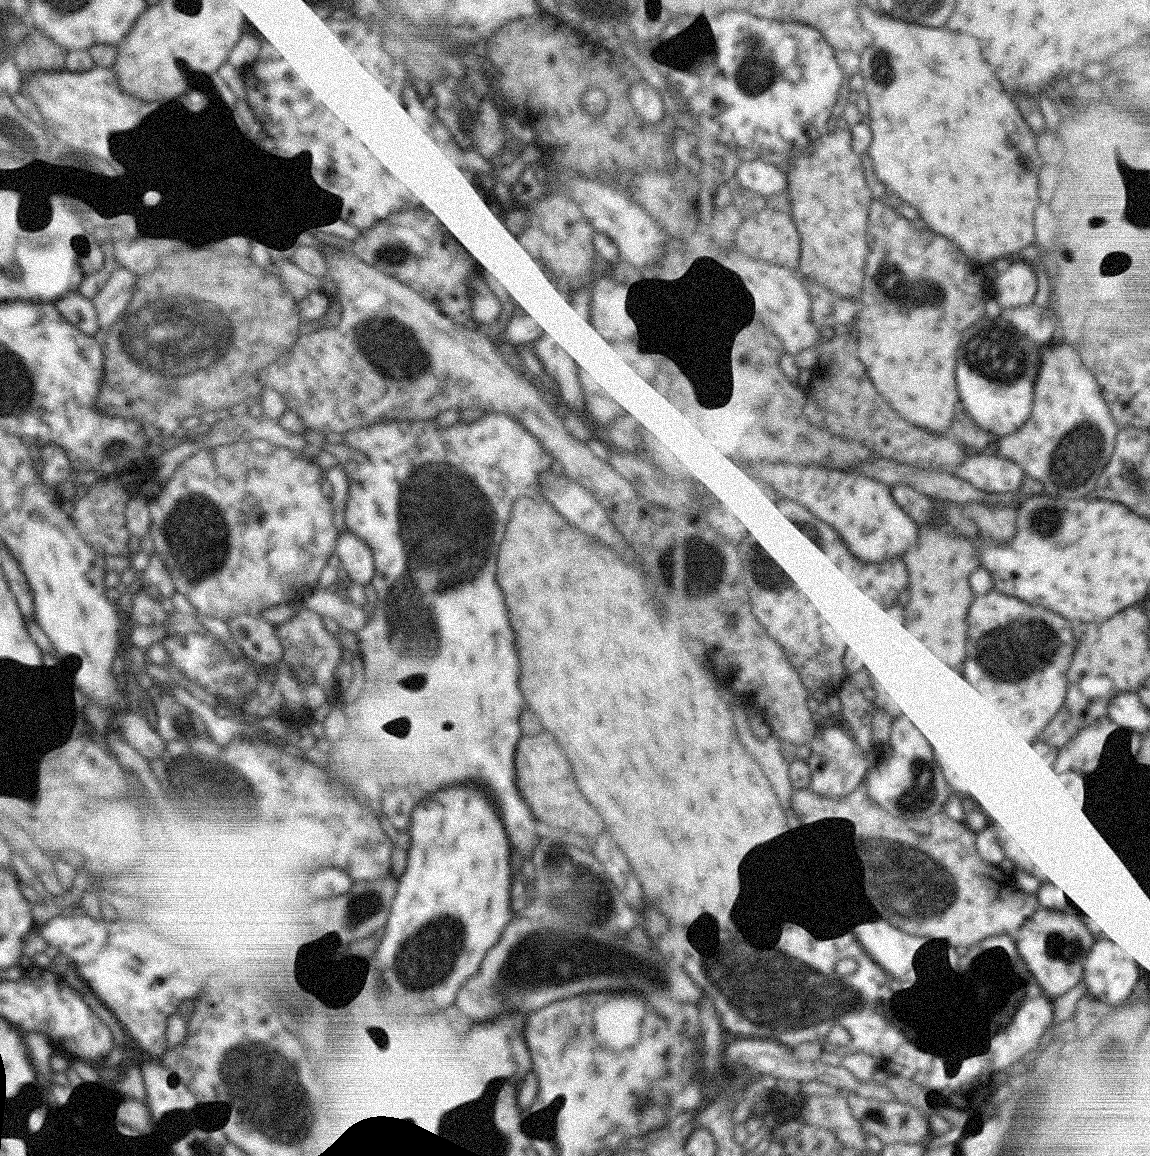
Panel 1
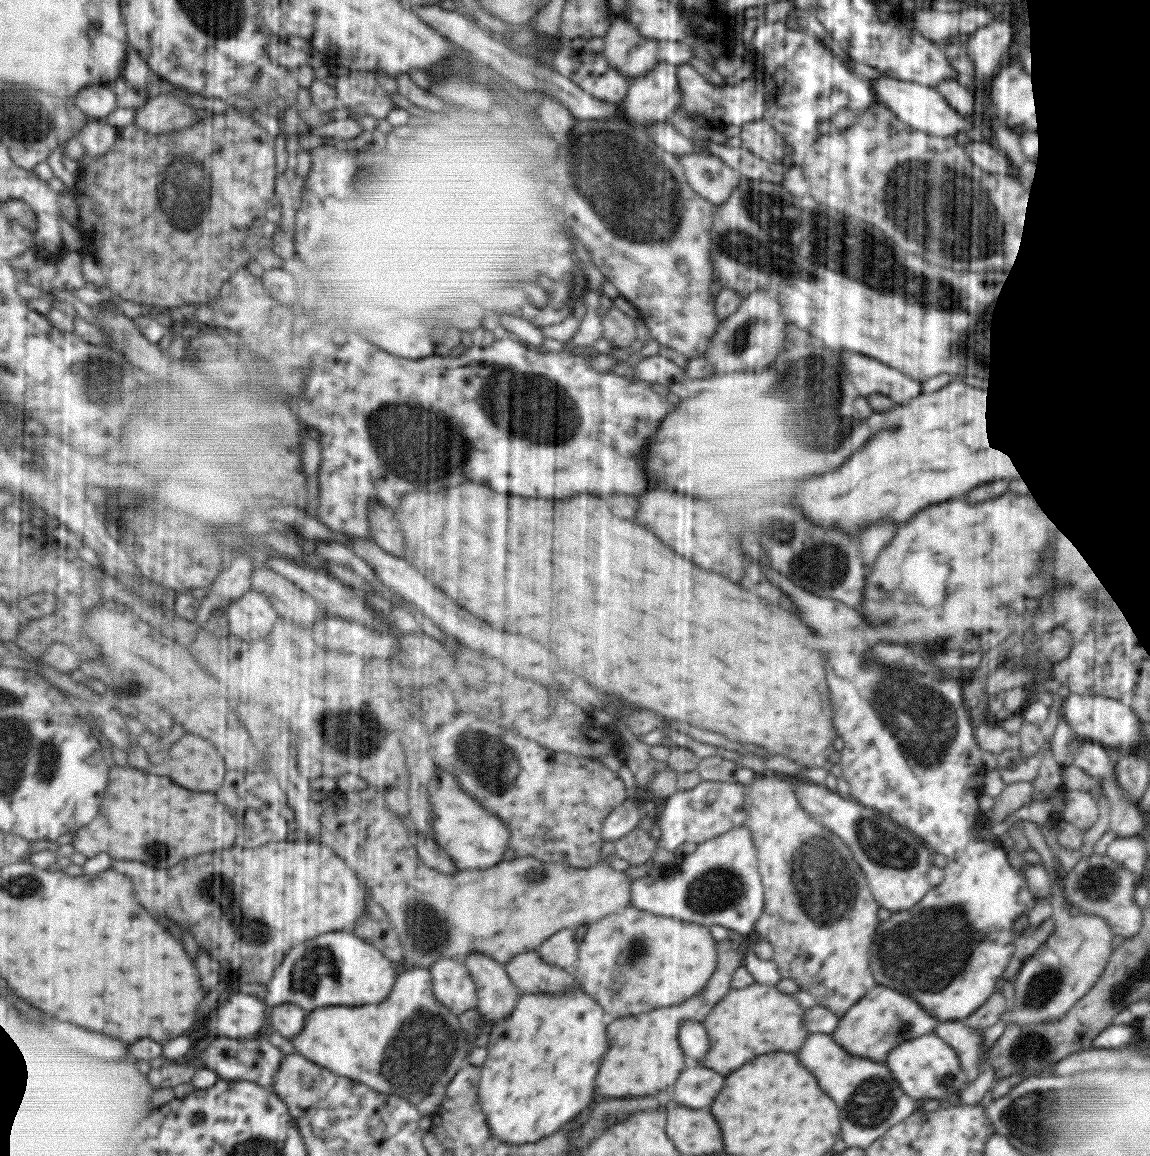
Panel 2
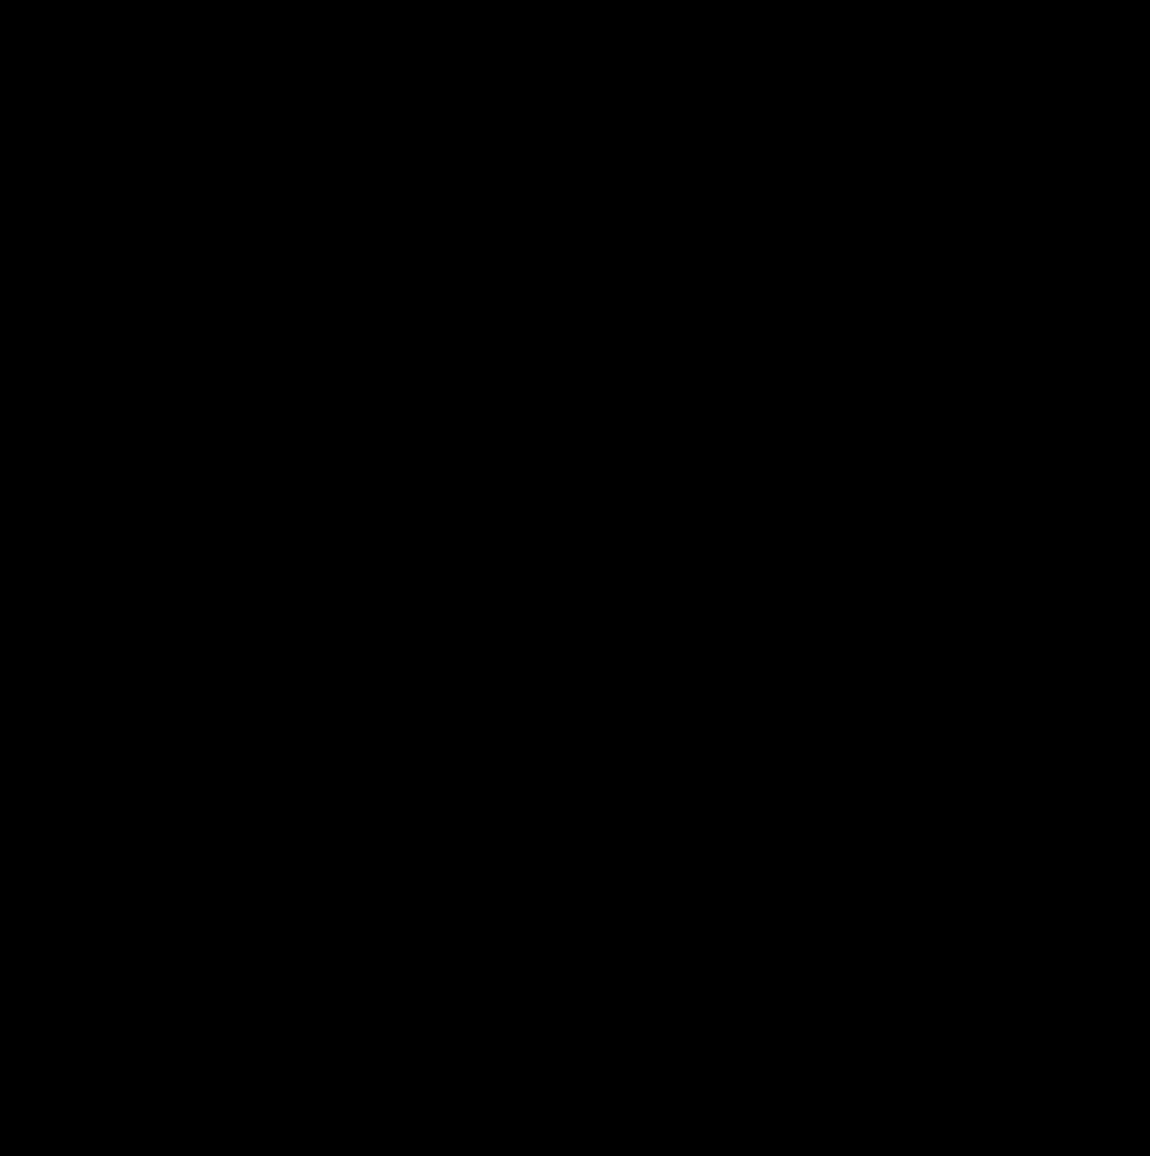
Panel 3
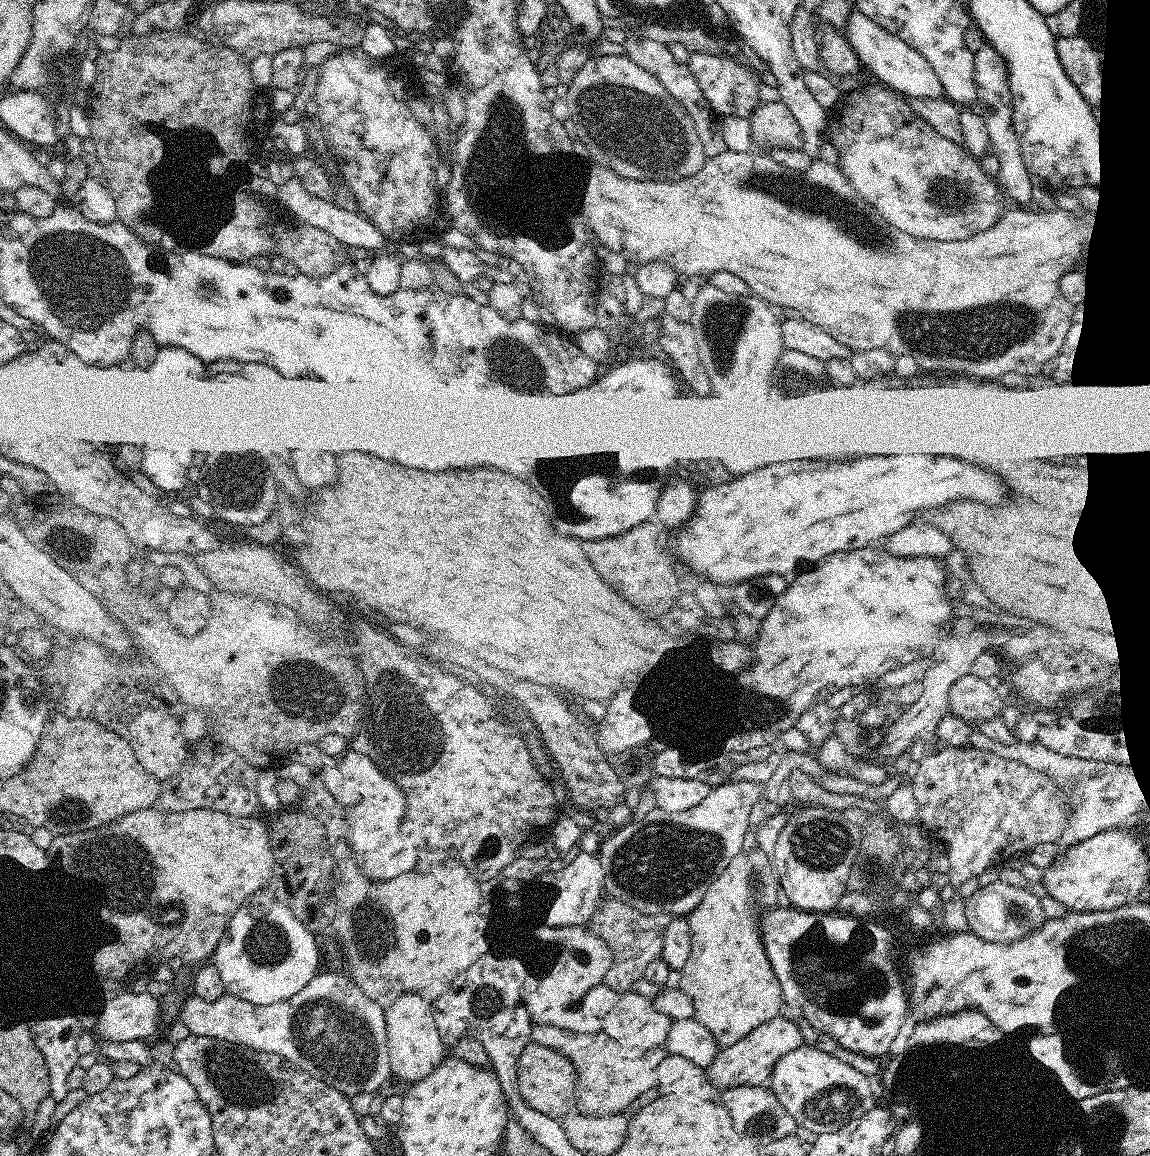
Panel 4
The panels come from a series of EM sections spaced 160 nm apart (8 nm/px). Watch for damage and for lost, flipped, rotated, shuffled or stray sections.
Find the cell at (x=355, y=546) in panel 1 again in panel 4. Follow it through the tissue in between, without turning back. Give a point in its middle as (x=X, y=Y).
(x=383, y=275)

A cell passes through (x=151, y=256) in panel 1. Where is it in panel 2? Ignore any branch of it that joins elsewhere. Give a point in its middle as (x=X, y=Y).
(x=96, y=134)

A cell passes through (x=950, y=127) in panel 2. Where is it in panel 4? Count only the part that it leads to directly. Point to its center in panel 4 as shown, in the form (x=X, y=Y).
(x=884, y=52)

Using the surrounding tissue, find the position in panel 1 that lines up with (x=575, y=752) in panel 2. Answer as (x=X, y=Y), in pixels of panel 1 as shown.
(x=765, y=644)

